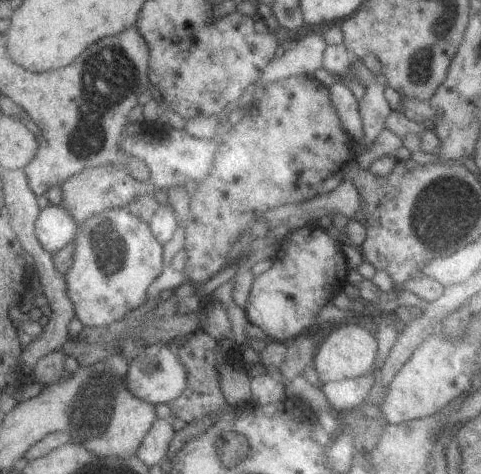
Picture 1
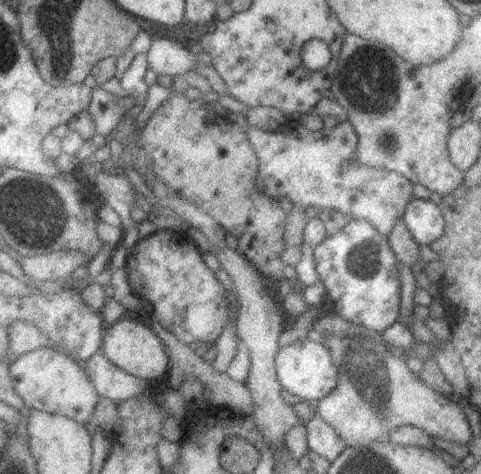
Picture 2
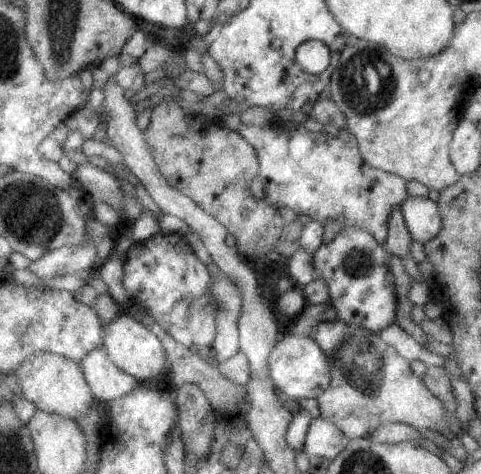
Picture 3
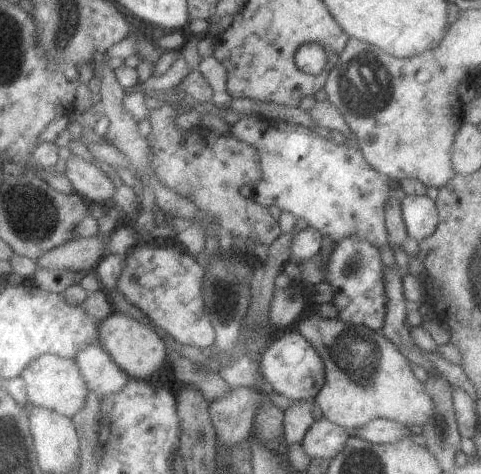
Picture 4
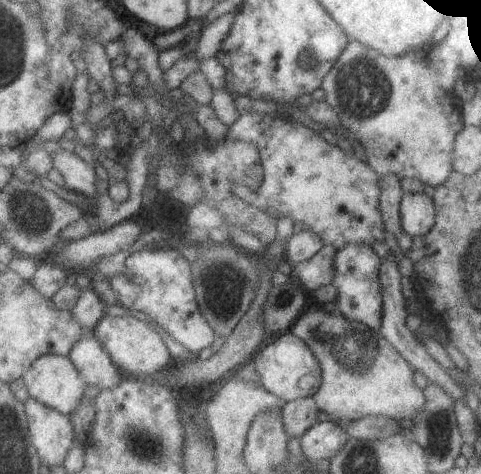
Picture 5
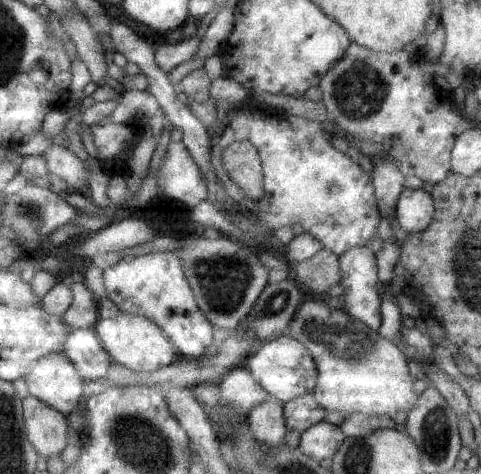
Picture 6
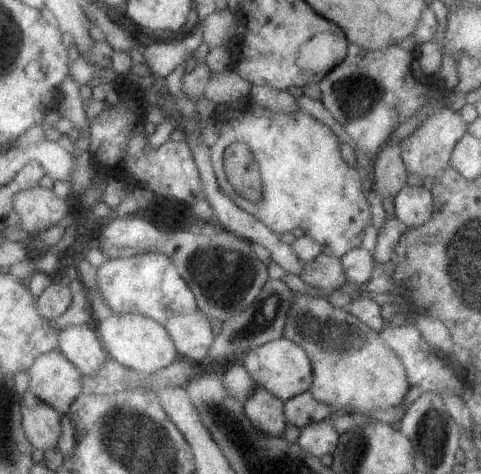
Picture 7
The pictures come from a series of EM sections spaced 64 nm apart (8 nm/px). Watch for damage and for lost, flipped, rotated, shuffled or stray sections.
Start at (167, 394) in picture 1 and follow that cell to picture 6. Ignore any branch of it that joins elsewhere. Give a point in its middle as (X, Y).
(286, 369)

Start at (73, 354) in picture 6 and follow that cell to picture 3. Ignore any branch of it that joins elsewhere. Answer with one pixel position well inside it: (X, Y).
(109, 381)

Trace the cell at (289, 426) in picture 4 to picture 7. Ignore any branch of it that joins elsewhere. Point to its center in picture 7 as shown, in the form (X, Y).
(304, 411)

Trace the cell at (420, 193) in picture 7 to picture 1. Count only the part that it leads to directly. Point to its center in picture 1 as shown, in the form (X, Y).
(55, 227)

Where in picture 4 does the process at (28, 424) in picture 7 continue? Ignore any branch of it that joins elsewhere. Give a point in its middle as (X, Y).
(57, 440)

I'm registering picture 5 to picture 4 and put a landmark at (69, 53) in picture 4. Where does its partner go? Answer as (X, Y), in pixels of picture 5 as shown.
(69, 53)

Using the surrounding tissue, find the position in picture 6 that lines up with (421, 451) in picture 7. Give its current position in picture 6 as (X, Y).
(421, 451)

